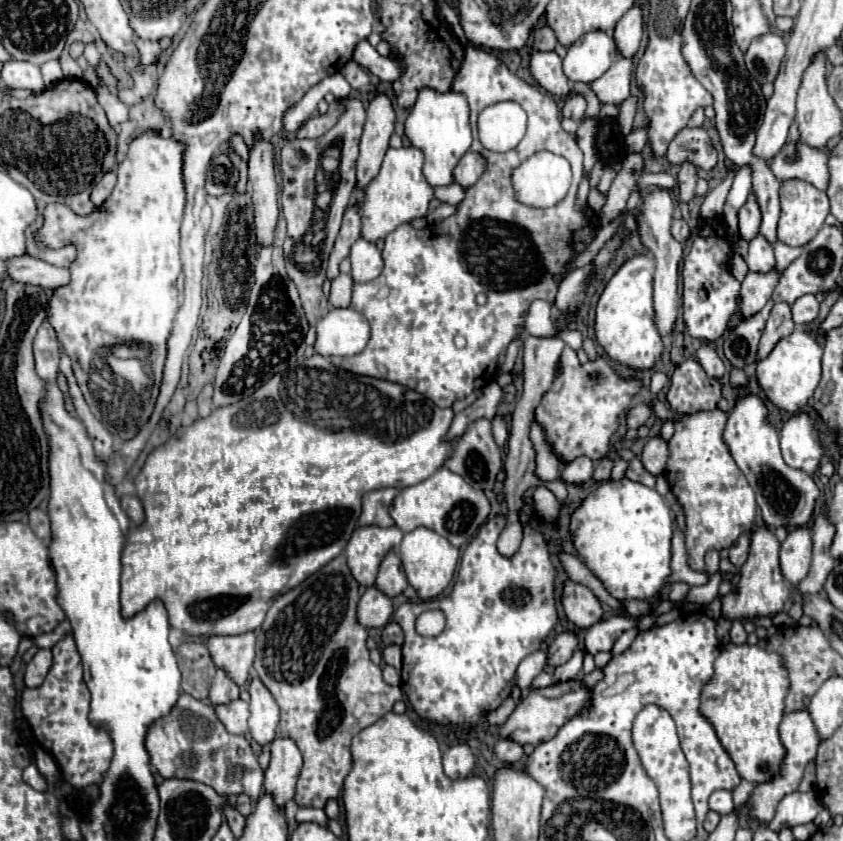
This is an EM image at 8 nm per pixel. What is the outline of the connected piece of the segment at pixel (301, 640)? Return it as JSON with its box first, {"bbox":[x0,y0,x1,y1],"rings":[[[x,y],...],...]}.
{"bbox":[254,555,402,807],"rings":[[[338,555],[330,565],[310,575],[292,591],[280,595],[272,603],[262,627],[256,631],[254,671],[280,707],[280,737],[296,741],[304,757],[304,769],[294,799],[304,807],[324,807],[328,799],[340,795],[342,783],[350,773],[350,739],[392,711],[392,705],[402,699],[402,689],[384,683],[380,667],[368,657],[368,633],[356,621],[356,605],[360,599],[358,587],[360,585],[346,565],[346,557]]]}

